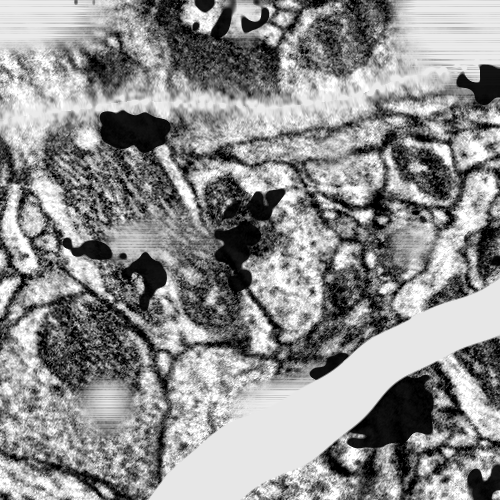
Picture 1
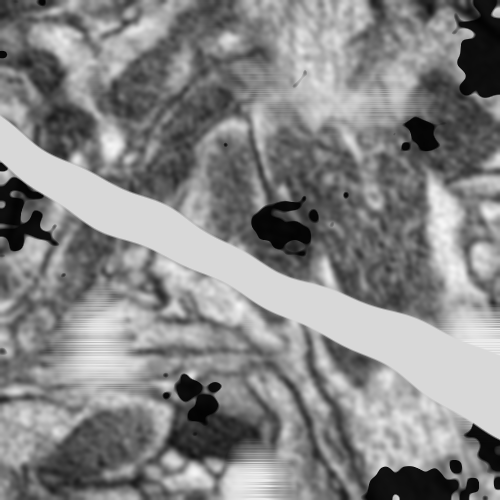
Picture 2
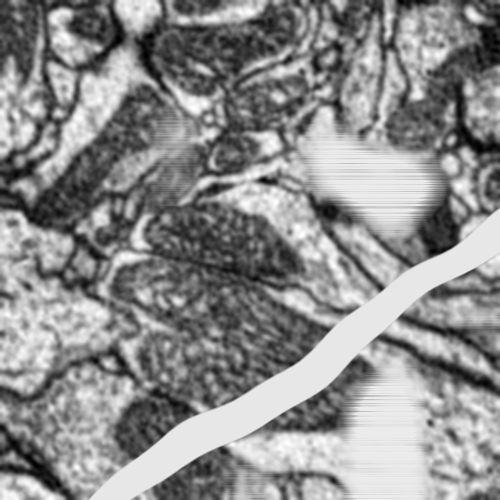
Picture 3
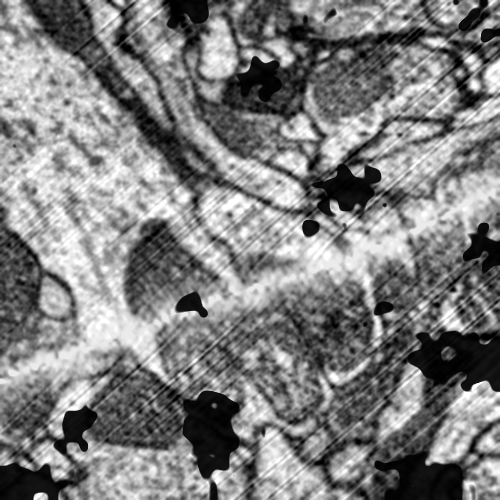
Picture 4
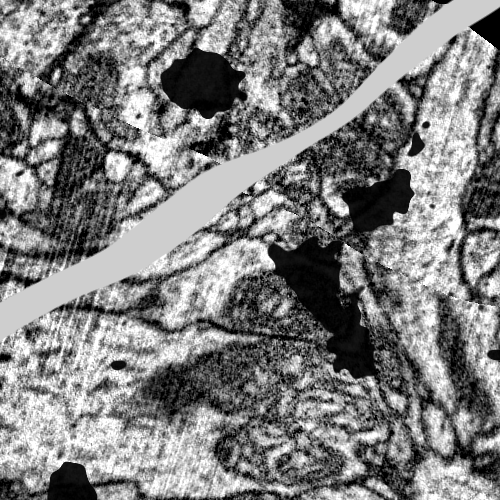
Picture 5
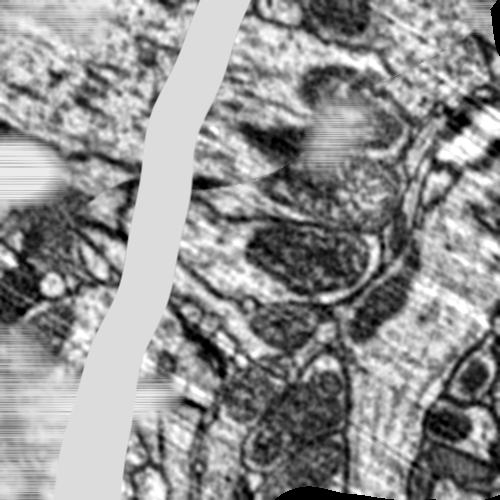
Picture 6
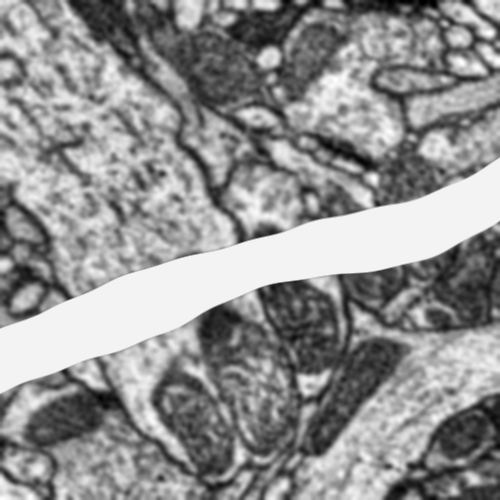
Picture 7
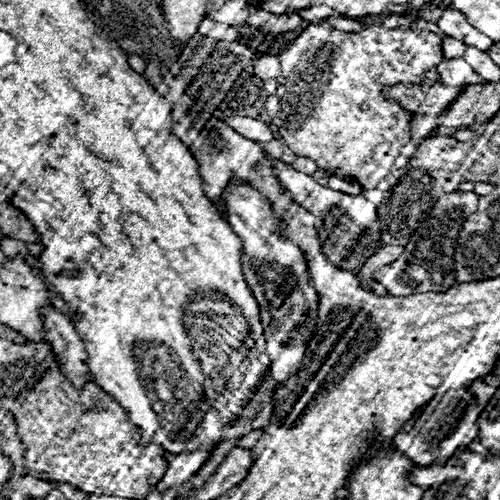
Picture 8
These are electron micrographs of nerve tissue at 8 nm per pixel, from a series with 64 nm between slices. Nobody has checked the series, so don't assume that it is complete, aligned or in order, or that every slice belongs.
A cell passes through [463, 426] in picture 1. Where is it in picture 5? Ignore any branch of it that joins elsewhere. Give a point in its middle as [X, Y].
[482, 252]

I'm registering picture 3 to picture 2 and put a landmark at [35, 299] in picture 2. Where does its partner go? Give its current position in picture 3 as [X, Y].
[296, 61]

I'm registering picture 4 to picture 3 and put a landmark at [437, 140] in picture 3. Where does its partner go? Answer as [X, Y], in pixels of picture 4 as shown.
[322, 69]

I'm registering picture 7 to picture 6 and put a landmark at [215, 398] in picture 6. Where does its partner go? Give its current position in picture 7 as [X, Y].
[397, 149]

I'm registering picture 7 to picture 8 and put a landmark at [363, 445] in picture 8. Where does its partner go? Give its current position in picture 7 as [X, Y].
[391, 461]

